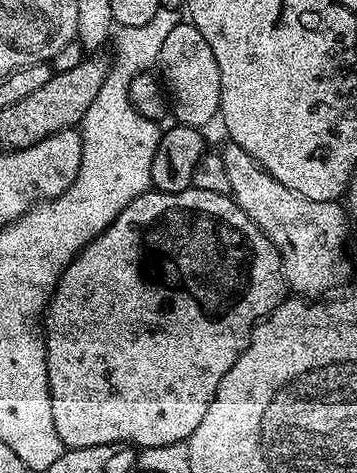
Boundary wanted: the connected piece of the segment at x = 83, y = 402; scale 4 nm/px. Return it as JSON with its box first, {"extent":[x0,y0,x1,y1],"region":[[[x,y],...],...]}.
{"extent":[46,189,286,450],"region":[[[187,189],[186,191],[178,191],[177,193],[158,193],[149,191],[143,193],[138,199],[134,199],[134,203],[130,203],[118,215],[118,219],[114,219],[114,223],[110,223],[110,227],[103,229],[100,234],[91,241],[80,252],[71,263],[66,267],[66,271],[60,277],[60,281],[56,285],[56,292],[52,295],[46,310],[46,367],[48,368],[48,390],[50,391],[50,411],[54,411],[54,431],[58,431],[58,439],[62,439],[62,443],[69,449],[81,449],[82,447],[102,447],[110,443],[123,443],[123,445],[131,445],[137,450],[163,447],[167,444],[178,443],[179,441],[187,442],[188,437],[194,431],[194,427],[198,427],[198,423],[202,423],[202,419],[206,416],[206,411],[210,408],[210,403],[216,398],[218,391],[218,383],[222,383],[222,379],[226,375],[226,371],[230,371],[230,367],[234,367],[234,363],[238,363],[240,353],[246,348],[249,341],[252,340],[252,333],[256,326],[270,316],[273,311],[285,300],[286,286],[284,284],[284,268],[282,267],[282,259],[278,255],[278,251],[270,243],[270,239],[264,232],[246,215],[246,211],[242,211],[242,207],[238,207],[235,201],[227,193],[215,193],[214,191],[202,191],[201,189]]]}

